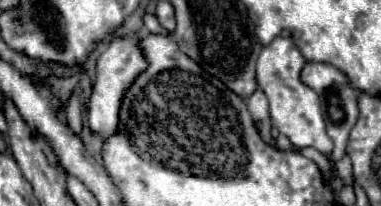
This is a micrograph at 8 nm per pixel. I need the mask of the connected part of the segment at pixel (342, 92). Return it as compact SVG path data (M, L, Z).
M308 62L302 68L302 82L306 86L310 86L322 100L322 114L326 120L326 130L328 136L334 140L334 152L332 152L332 160L338 162L344 154L346 154L346 142L350 136L350 130L354 128L354 124L358 122L358 90L352 88L352 84L348 82L346 74L342 74L338 68L334 68L332 64L316 64L316 62Z

